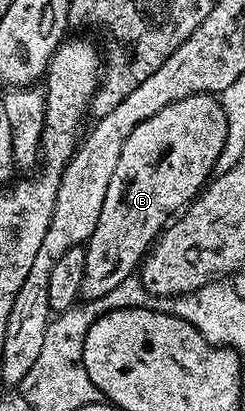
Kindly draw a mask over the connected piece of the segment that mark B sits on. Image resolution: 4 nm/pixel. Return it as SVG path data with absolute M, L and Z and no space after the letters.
M212 94L182 98L158 110L154 118L146 118L146 122L138 122L138 126L134 126L130 138L126 138L126 146L122 146L114 178L110 178L110 187L106 189L106 202L102 202L98 226L94 226L94 234L84 248L86 274L82 274L81 301L101 300L103 296L110 294L110 290L114 290L114 286L122 286L122 282L133 279L134 273L141 267L142 261L170 218L195 200L217 171L218 156L222 152L226 136L226 114L223 113L221 101Z

